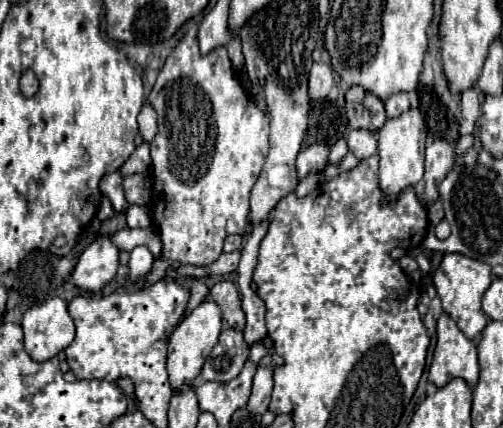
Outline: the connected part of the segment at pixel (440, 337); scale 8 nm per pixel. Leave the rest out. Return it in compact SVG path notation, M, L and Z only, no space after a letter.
M443 312L437 320L437 346L429 368L429 380L441 388L453 378L463 378L471 388L479 380L477 346Z

